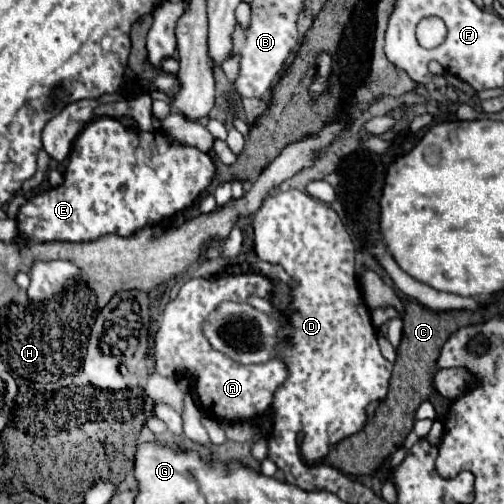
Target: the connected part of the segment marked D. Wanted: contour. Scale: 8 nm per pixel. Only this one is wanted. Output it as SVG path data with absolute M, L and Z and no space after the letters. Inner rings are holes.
M289 189L269 195L259 211L253 215L253 229L255 229L255 253L261 261L279 263L283 269L299 281L299 285L293 289L293 305L289 307L289 321L283 325L279 321L269 319L265 313L259 313L249 303L221 303L203 325L203 333L209 339L209 343L229 355L231 359L239 363L263 363L275 351L279 351L281 359L289 367L287 381L277 389L272 408L275 412L273 431L275 427L299 427L302 430L303 440L299 444L297 437L295 443L299 445L301 455L307 463L319 463L327 455L327 451L341 441L343 437L349 437L363 429L365 425L365 407L371 401L381 401L387 395L389 377L393 365L385 361L385 357L379 351L377 345L377 333L371 323L371 311L367 309L357 279L355 279L355 247L353 241L341 221L341 217L333 211L331 205L313 199L305 191ZM239 331L251 331L255 345L245 343L233 343L235 333ZM277 335L283 335L285 341L277 343Z

